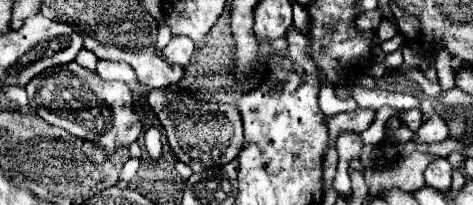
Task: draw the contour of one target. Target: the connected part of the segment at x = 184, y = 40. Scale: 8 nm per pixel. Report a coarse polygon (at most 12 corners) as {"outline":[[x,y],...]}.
{"outline":[[172,36],[162,52],[170,64],[188,66],[194,42]]}

